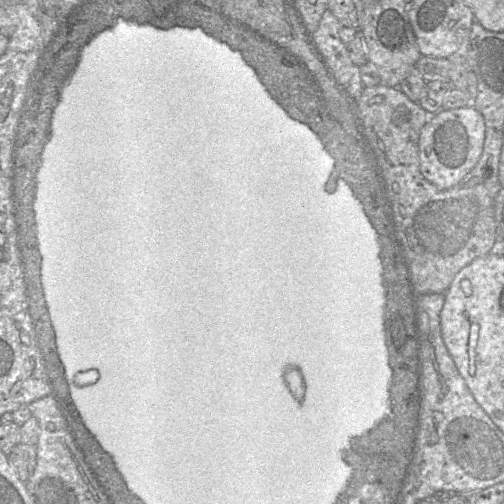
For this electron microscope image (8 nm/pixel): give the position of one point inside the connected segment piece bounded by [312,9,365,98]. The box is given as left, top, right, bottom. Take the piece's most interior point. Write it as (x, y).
(326, 35)

